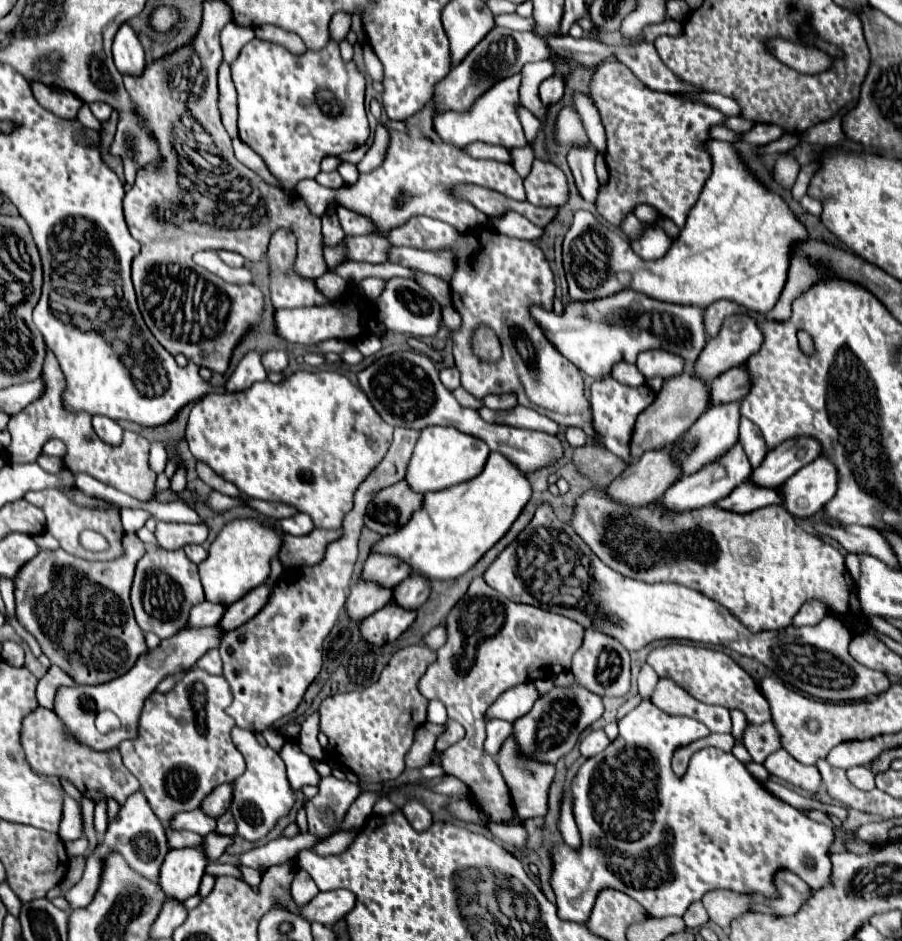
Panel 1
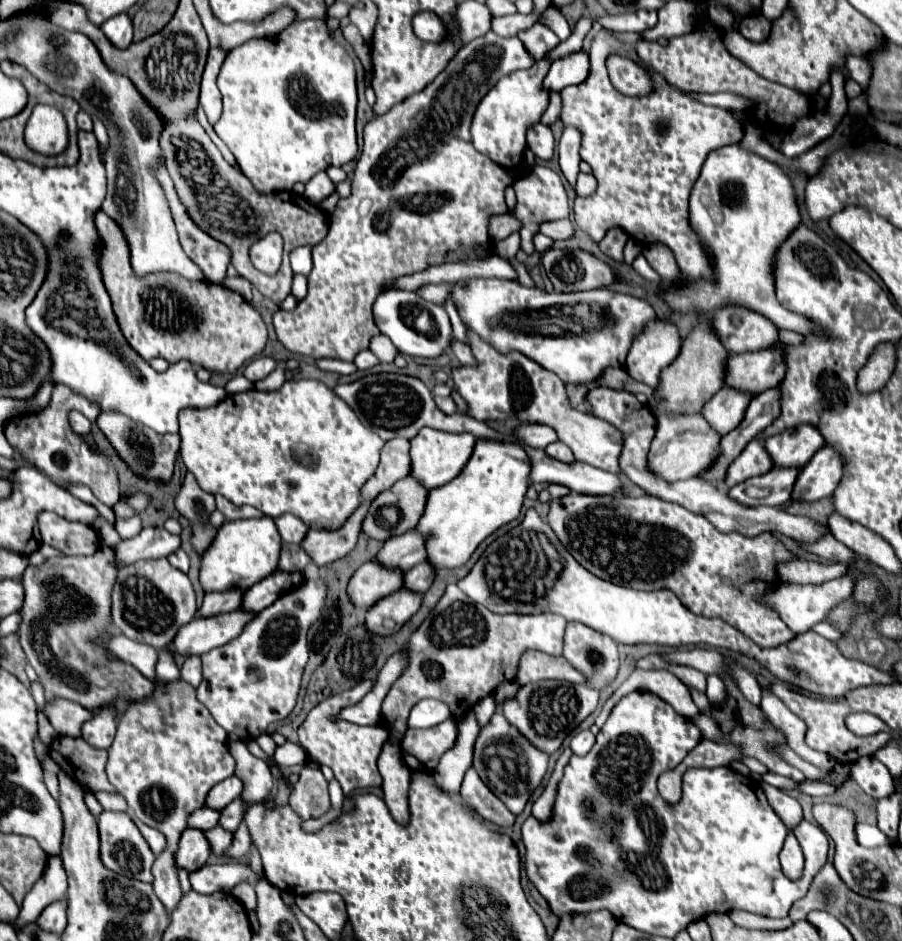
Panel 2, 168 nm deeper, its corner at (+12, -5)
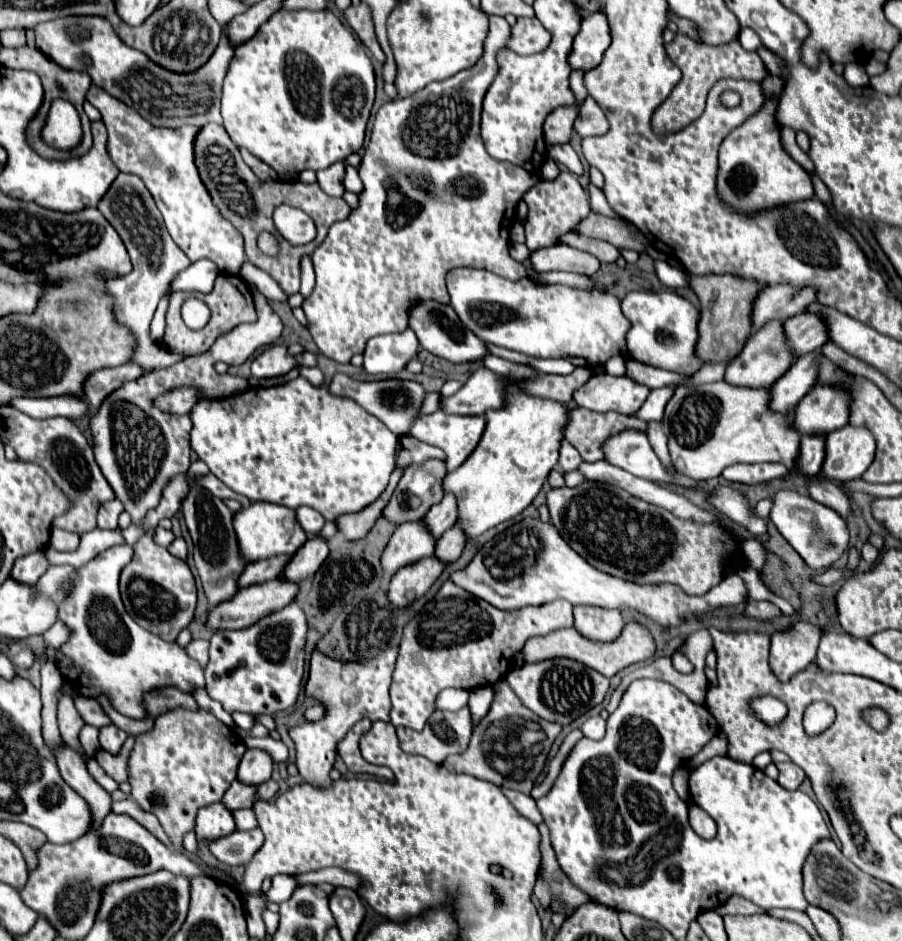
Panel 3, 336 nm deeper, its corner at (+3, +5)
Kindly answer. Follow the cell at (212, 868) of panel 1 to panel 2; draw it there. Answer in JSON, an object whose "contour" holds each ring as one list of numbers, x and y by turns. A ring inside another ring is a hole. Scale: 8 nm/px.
{"contour":[[237,884,233,890,231,890,231,894,247,908,247,910,255,910,255,890,253,890,253,886,251,884]]}

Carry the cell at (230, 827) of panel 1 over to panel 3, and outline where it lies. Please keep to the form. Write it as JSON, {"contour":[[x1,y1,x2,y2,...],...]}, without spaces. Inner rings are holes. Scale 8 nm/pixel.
{"contour":[[268,780,268,782,264,782,264,784,258,786,258,794,264,800,270,800,276,792,278,792,278,782,276,780]]}

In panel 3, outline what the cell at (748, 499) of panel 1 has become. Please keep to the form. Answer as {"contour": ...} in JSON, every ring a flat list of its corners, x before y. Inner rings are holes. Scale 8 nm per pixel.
{"contour":[[802,436,796,466,806,476,816,476,820,472,824,456,826,456,826,436]]}

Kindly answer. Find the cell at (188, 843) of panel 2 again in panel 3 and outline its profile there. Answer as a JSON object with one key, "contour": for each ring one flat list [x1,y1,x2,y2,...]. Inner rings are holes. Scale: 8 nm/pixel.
{"contour":[[222,802,208,804,206,808,198,810,198,816,196,816,198,840,216,840,232,834,234,830,236,830,234,816,226,806,222,806]]}

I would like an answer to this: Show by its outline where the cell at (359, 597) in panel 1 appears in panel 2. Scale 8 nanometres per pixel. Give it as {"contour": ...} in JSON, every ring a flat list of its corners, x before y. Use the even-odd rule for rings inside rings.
{"contour":[[365,562,349,580,347,594,353,606,371,608,381,598,393,594,403,586,403,572,399,570,385,570,383,566]]}

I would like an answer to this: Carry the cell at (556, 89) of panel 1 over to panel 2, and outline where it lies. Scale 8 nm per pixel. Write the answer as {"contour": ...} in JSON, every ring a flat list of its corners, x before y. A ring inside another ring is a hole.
{"contour":[[581,50,577,54,555,60,543,80,543,88,547,92,561,92,569,84,583,82,587,74,589,74,589,56]]}

